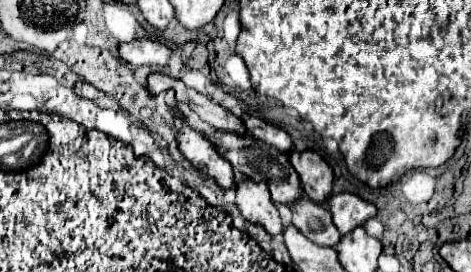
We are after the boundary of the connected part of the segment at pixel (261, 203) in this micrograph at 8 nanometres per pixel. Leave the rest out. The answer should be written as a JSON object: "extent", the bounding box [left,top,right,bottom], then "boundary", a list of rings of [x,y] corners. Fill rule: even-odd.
{"extent":[235,176,283,236],"boundary":[[[241,176],[235,182],[235,194],[235,204],[245,220],[263,224],[271,236],[283,232],[283,222],[279,218],[275,204],[271,202],[269,188],[265,184],[257,184]]]}

